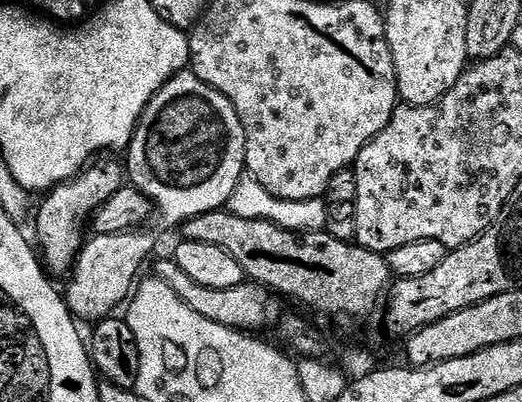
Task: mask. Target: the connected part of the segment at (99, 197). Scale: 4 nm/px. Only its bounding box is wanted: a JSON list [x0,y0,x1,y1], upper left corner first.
[34,160,125,274]

